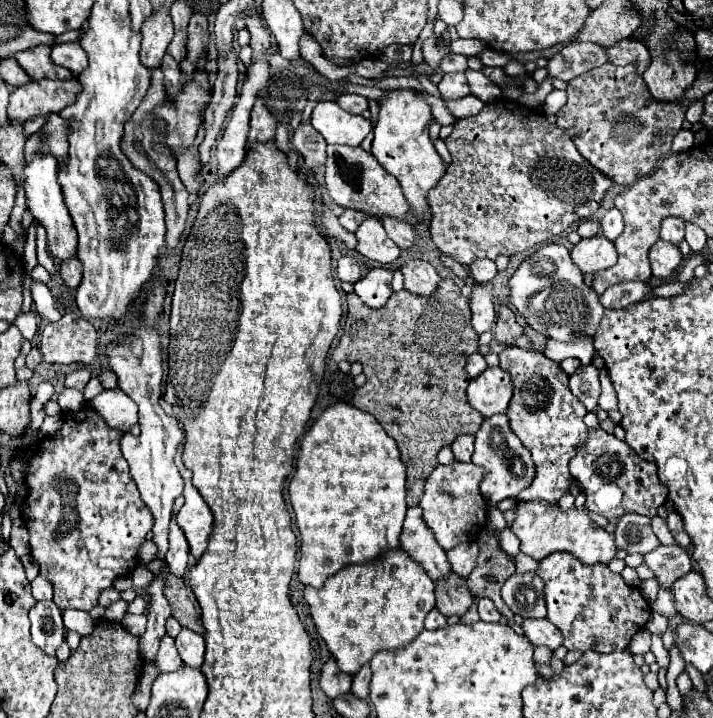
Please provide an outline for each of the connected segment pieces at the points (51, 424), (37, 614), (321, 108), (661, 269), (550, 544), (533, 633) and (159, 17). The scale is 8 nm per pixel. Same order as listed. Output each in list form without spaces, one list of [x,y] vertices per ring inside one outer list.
[[[60,414],[58,416],[48,416],[48,418],[44,418],[44,422],[40,426],[40,434],[42,436],[52,436],[54,432],[58,432],[60,426],[62,426],[62,416]]]
[[[52,600],[36,602],[30,610],[30,634],[36,646],[40,646],[46,654],[54,656],[58,646],[64,642],[64,624],[62,612]]]
[[[318,102],[312,112],[312,126],[324,136],[326,144],[360,146],[372,130],[372,122],[342,110],[336,102]]]
[[[658,240],[650,252],[650,268],[652,268],[652,276],[662,278],[662,280],[670,280],[674,278],[674,272],[678,270],[678,266],[682,264],[682,254],[678,250],[676,244],[670,244],[666,240]]]
[[[518,502],[518,516],[510,528],[522,542],[520,550],[534,560],[542,560],[552,552],[570,552],[582,564],[592,566],[608,564],[616,554],[614,536],[594,524],[584,508],[562,510],[560,506],[546,506],[542,502]]]
[[[542,618],[542,620],[524,620],[522,624],[526,638],[534,644],[534,646],[548,646],[550,650],[556,650],[558,646],[562,646],[562,634],[560,630],[550,624],[550,620]]]
[[[166,8],[154,10],[142,24],[142,50],[140,60],[148,68],[158,68],[160,60],[174,36],[170,12]]]

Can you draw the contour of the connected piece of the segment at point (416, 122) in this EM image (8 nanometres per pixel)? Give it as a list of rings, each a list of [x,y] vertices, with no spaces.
[[[412,88],[400,90],[386,90],[380,98],[380,112],[374,126],[374,140],[372,140],[372,154],[380,162],[380,166],[398,178],[402,192],[410,204],[410,212],[422,216],[428,206],[428,190],[438,184],[444,176],[446,166],[442,164],[430,136],[428,128],[432,122],[430,104]]]

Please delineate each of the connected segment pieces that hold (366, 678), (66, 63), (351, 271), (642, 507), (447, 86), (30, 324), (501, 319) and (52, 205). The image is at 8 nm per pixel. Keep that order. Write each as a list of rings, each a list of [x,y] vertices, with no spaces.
[[[364,664],[354,676],[352,676],[352,692],[358,698],[368,698],[368,684],[370,684],[370,666]]]
[[[78,42],[52,46],[52,60],[58,66],[70,68],[74,74],[82,72],[88,66],[88,56],[86,56],[86,52],[82,50],[82,46]]]
[[[342,256],[336,264],[336,274],[342,282],[350,282],[356,284],[360,280],[360,266],[356,262],[356,258],[352,256]]]
[[[602,428],[588,430],[586,444],[570,460],[570,474],[586,494],[586,508],[606,518],[620,518],[628,512],[654,518],[658,506],[664,504],[668,496],[666,486],[658,480],[654,462],[640,460],[640,456],[624,440],[618,440]]]
[[[452,72],[452,74],[444,74],[442,82],[438,84],[440,96],[442,100],[458,100],[470,94],[470,86],[466,80],[464,72]]]
[[[28,312],[28,314],[20,314],[18,320],[16,320],[16,326],[20,328],[24,340],[28,342],[34,342],[36,338],[36,332],[38,332],[38,324],[36,324],[36,314],[34,312]]]
[[[500,304],[498,306],[498,318],[496,318],[496,324],[494,324],[494,338],[500,342],[500,344],[506,344],[506,346],[514,346],[514,338],[518,338],[522,334],[522,326],[518,324],[516,320],[516,314]]]
[[[34,154],[30,160],[24,160],[24,188],[26,188],[26,204],[36,220],[42,222],[48,234],[48,252],[58,260],[74,258],[74,224],[70,224],[70,216],[66,216],[66,204],[62,204],[62,192],[58,192],[58,180],[54,172],[58,170],[58,162],[52,154]]]

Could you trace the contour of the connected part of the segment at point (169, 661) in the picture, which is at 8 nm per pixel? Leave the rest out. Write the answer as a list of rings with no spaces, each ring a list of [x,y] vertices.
[[[164,636],[162,638],[162,644],[160,644],[160,650],[158,654],[154,656],[154,664],[158,668],[160,674],[166,674],[166,672],[176,672],[180,666],[182,666],[182,660],[174,648],[174,640],[170,636]]]

